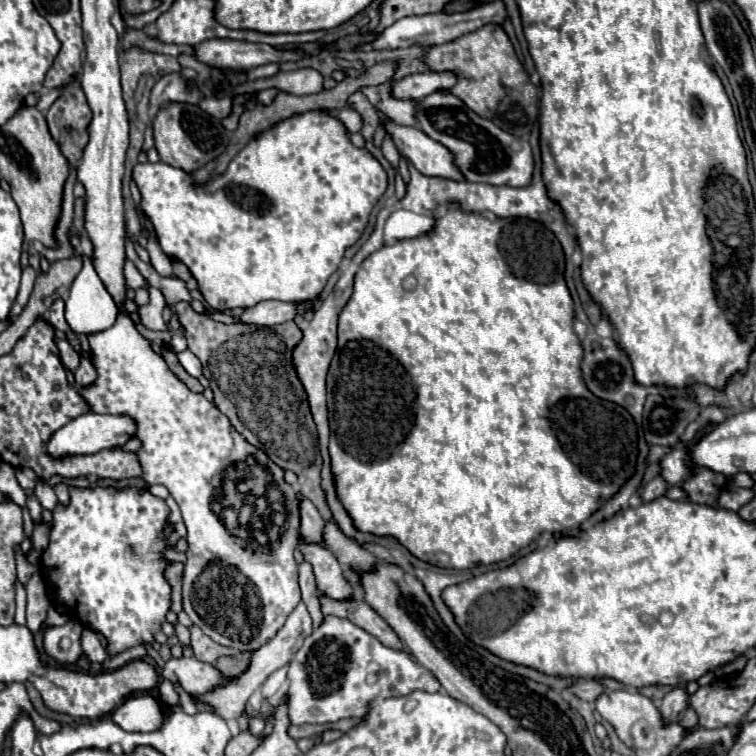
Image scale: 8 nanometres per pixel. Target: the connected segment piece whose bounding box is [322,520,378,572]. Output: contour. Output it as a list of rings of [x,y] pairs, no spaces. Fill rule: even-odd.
[[[328,520],[324,524],[322,536],[324,536],[324,544],[328,546],[330,552],[334,552],[336,560],[342,566],[348,566],[356,572],[374,572],[374,568],[378,564],[376,556],[372,552],[364,550],[362,546],[358,546],[356,542],[352,542],[350,538],[346,538],[332,520]]]

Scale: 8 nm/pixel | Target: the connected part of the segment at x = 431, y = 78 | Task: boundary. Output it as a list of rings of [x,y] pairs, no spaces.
[[[424,72],[412,74],[392,84],[390,96],[396,100],[420,100],[436,90],[452,88],[456,84],[452,72]]]

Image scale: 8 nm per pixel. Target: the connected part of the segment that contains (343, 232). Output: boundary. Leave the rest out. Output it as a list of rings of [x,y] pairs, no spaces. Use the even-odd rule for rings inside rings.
[[[312,110],[312,112],[304,112],[304,114],[298,114],[298,116],[292,116],[288,120],[282,120],[278,122],[276,126],[272,126],[270,130],[258,134],[254,140],[250,140],[234,158],[232,162],[228,164],[226,172],[204,182],[204,184],[198,184],[194,182],[192,174],[184,172],[182,168],[174,168],[166,162],[156,162],[156,164],[138,164],[134,168],[134,182],[142,194],[142,210],[144,214],[150,218],[152,226],[154,226],[154,232],[156,232],[156,238],[158,238],[158,244],[160,248],[164,250],[164,254],[168,254],[172,260],[182,260],[188,270],[192,272],[194,278],[198,278],[198,288],[200,292],[204,294],[204,300],[206,304],[212,308],[212,310],[226,310],[226,308],[248,308],[248,306],[254,306],[262,300],[280,300],[280,302],[290,302],[290,304],[300,304],[300,302],[314,302],[318,300],[320,292],[324,290],[328,278],[338,270],[338,264],[342,260],[342,254],[348,246],[352,246],[366,222],[368,222],[368,216],[376,204],[376,200],[384,194],[386,190],[386,172],[382,170],[382,166],[378,164],[378,160],[364,148],[356,148],[348,136],[346,136],[346,128],[340,120],[320,112],[320,110]]]

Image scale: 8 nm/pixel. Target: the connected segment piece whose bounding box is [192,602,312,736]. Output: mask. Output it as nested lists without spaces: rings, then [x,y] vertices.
[[[300,602],[300,604],[292,610],[292,614],[290,614],[288,620],[284,622],[284,626],[278,630],[278,634],[276,634],[272,640],[268,640],[266,644],[262,644],[258,650],[252,650],[250,666],[248,666],[242,674],[234,676],[234,678],[228,680],[226,684],[214,686],[214,688],[212,688],[210,692],[206,692],[206,694],[196,694],[196,696],[192,696],[192,698],[194,698],[196,702],[208,704],[208,706],[214,710],[214,714],[218,714],[220,718],[226,721],[230,726],[232,736],[235,736],[239,733],[238,716],[242,714],[242,710],[244,710],[248,698],[252,696],[252,692],[254,692],[256,688],[260,688],[262,682],[264,682],[274,670],[278,670],[278,668],[282,668],[282,666],[286,666],[286,664],[290,662],[290,656],[294,656],[294,652],[298,652],[298,648],[302,646],[302,640],[304,640],[310,632],[312,632],[312,618],[310,618],[310,614],[308,614],[308,610],[306,610],[306,604]]]

